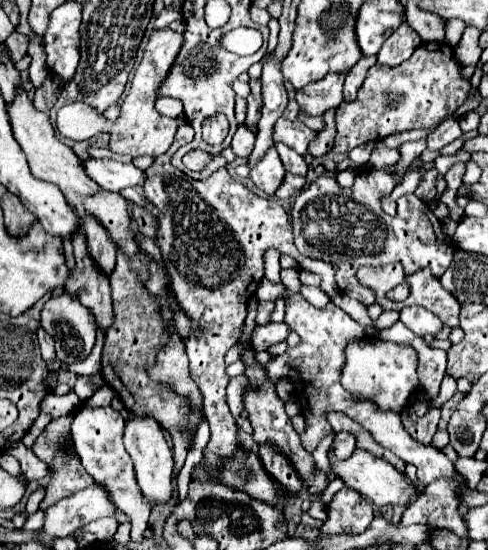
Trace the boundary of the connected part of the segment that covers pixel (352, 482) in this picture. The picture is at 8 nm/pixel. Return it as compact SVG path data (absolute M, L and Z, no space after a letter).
M329 449L327 457L329 457L329 469L331 469L331 473L335 477L343 479L343 483L349 489L355 489L357 493L361 493L363 497L367 497L375 505L407 505L407 501L415 493L415 489L407 481L407 475L401 475L393 465L389 465L387 461L371 455L369 451L355 449L349 459L339 461L339 459L333 457L333 449Z

